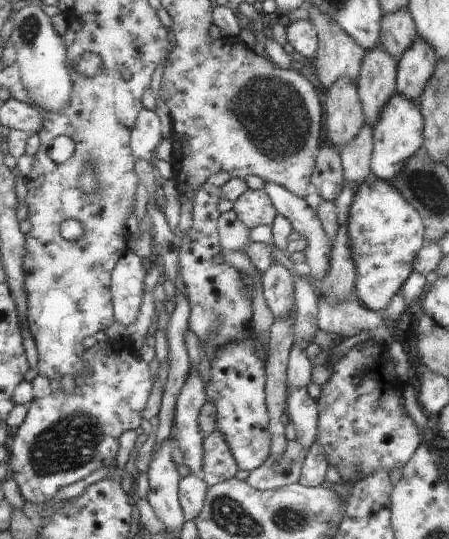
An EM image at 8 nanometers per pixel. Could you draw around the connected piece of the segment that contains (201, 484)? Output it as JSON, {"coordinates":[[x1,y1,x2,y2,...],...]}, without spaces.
{"coordinates":[[191,473,182,478,181,502,190,521,197,520,205,510,206,500,209,498,210,485,201,476]]}

